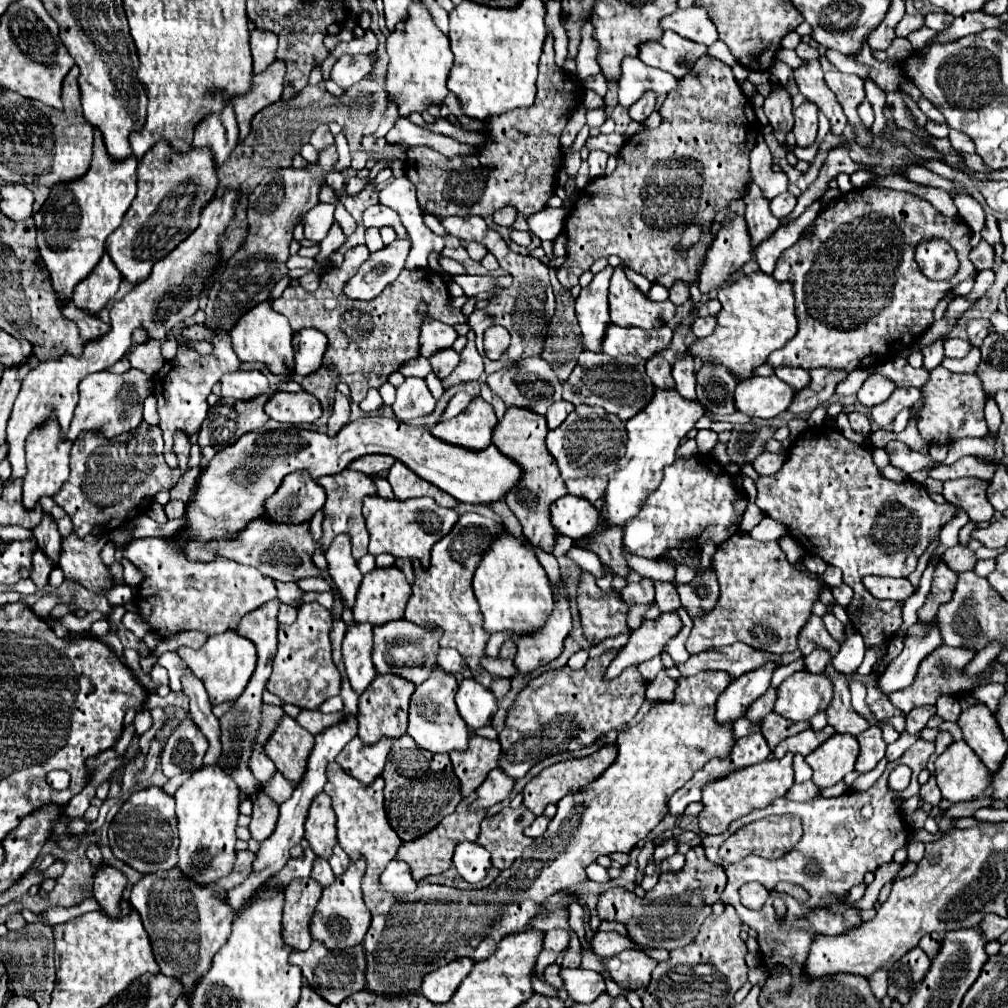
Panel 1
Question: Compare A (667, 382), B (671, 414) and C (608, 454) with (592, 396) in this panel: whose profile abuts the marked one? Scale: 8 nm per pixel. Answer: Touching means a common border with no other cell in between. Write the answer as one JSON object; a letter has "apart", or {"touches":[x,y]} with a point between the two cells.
{"A":{"touches":[648,376]},"B":{"touches":[643,408]},"C":{"touches":[595,406]}}

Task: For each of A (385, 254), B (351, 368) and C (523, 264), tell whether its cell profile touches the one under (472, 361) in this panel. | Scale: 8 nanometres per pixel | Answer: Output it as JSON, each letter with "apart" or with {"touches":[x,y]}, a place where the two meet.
{"A":"apart","B":"apart","C":{"touches":[476,347]}}

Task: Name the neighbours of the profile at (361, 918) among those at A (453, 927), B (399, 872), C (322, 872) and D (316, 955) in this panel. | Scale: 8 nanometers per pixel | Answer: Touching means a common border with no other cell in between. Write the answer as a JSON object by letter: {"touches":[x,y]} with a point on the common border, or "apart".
{"A":{"touches":[363,895]},"B":"apart","C":{"touches":[329,884]},"D":{"touches":[327,946]}}

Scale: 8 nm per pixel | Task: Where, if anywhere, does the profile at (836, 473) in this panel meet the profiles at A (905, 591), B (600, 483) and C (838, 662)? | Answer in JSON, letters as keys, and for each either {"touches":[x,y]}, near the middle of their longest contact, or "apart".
{"A":{"touches":[875,596]},"B":"apart","C":{"touches":[860,634]}}

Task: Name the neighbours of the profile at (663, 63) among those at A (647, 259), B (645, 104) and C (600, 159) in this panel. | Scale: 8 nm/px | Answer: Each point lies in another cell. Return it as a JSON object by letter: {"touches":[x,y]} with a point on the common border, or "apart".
{"A":{"touches":[692,65]},"B":"apart","C":"apart"}

